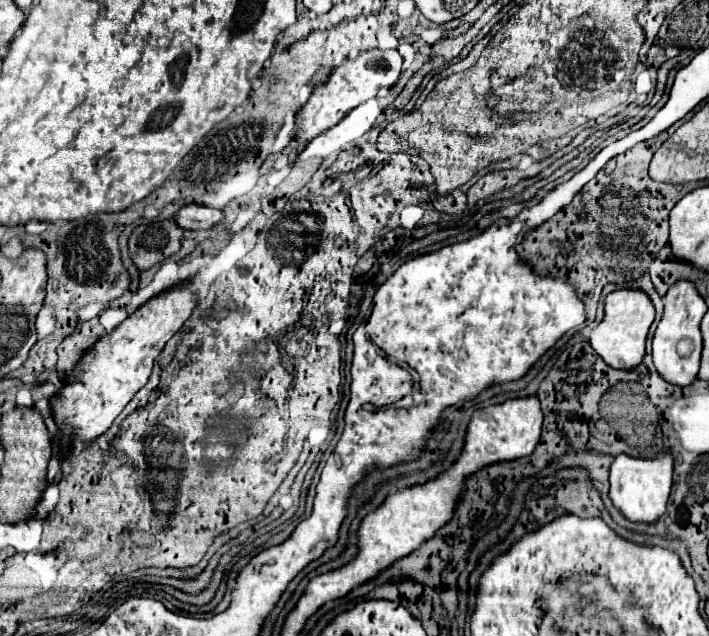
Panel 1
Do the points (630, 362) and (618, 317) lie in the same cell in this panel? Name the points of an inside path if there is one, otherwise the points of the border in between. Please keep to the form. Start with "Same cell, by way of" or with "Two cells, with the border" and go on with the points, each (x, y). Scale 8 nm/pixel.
Same cell, by way of (628, 340)

